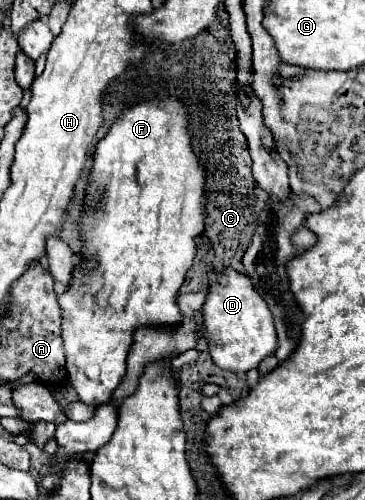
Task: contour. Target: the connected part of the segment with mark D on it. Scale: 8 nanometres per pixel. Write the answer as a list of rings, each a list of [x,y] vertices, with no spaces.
[[[220,267],[212,273],[210,291],[202,305],[204,327],[208,331],[208,351],[212,361],[226,371],[246,373],[256,369],[276,351],[274,319],[264,299],[254,291],[250,279],[232,267]]]

